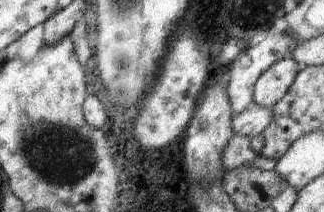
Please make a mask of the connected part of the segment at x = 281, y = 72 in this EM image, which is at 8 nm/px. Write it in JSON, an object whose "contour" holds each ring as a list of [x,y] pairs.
{"contour":[[[283,58],[274,63],[255,82],[253,103],[271,109],[285,97],[301,68],[293,58]]]}

